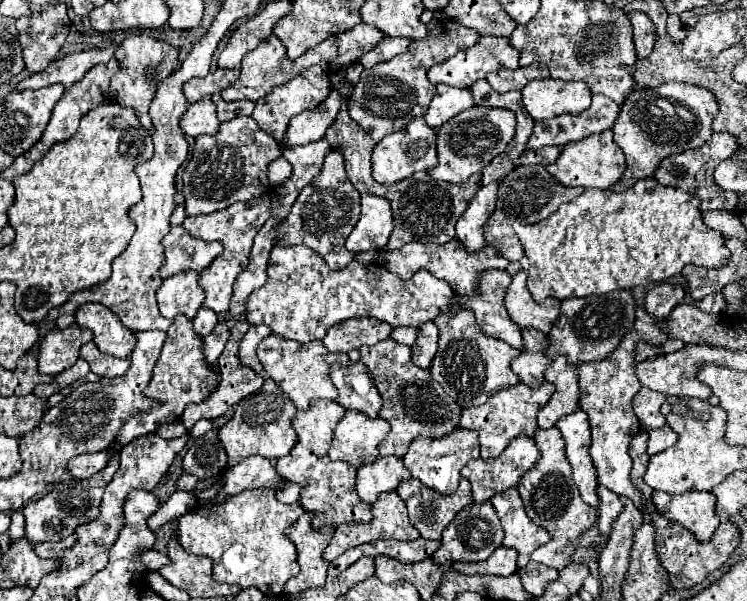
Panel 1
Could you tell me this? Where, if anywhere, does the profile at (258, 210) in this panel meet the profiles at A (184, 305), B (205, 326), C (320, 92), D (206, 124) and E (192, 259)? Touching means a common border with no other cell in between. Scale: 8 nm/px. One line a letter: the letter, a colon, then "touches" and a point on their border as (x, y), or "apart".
A: touches (202, 289)
B: touches (212, 310)
C: apart
D: apart
E: touches (206, 239)

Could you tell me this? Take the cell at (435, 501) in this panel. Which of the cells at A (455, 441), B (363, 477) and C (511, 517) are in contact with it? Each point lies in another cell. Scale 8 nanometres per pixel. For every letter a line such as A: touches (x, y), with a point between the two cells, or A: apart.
A: touches (434, 489)
B: touches (401, 481)
C: apart

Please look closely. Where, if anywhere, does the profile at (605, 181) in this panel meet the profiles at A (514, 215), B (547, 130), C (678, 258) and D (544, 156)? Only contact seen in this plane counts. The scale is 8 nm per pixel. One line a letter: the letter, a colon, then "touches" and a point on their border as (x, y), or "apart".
A: touches (559, 181)
B: touches (588, 135)
C: touches (597, 188)
D: touches (557, 158)

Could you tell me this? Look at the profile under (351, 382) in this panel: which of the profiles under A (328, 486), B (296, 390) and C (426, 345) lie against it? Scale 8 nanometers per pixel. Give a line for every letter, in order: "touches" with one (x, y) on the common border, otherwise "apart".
A: touches (341, 405)
B: touches (331, 378)
C: apart

